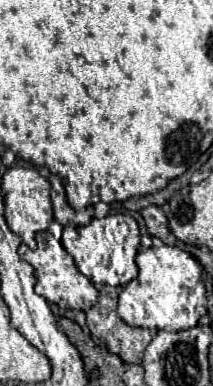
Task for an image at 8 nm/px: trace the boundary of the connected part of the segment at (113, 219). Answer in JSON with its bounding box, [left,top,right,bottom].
[61,213,140,286]

